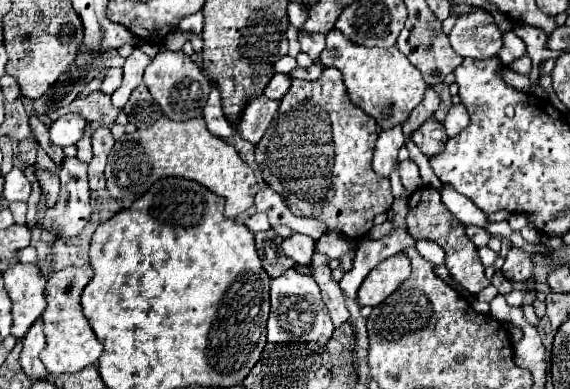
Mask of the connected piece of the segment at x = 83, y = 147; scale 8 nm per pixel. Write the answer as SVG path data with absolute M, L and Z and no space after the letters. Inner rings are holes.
M86 126L86 134L84 134L84 138L82 138L76 146L78 146L78 154L76 154L76 158L88 164L93 158L90 126Z

